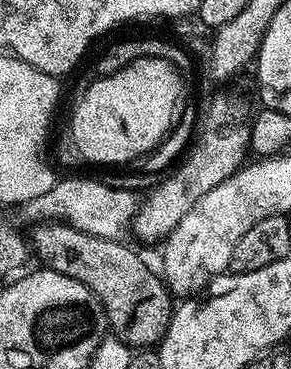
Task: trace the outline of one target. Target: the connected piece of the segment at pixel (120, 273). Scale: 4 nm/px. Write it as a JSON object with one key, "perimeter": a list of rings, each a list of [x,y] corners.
{"perimeter":[[[42,222],[31,234],[32,252],[39,256],[47,268],[56,274],[68,274],[76,282],[84,282],[92,294],[104,306],[109,331],[119,341],[134,350],[149,349],[162,340],[169,328],[172,313],[172,293],[163,277],[154,272],[121,239],[109,240],[84,230],[76,230],[71,224]]]}

